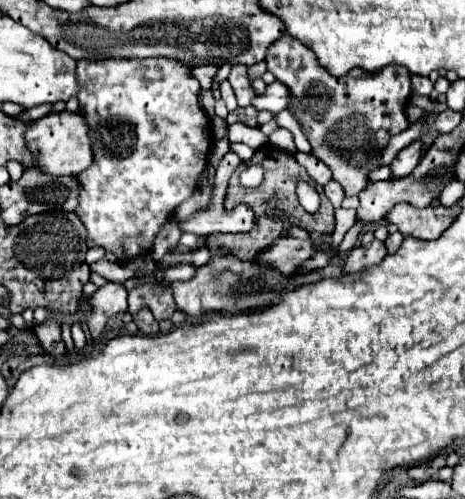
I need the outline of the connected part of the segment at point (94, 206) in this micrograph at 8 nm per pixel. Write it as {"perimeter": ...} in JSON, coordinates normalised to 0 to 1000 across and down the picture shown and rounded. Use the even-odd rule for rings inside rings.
{"perimeter":[[[338,114],[338,118],[222,118],[222,122],[191,122],[191,118],[174,118],[166,126],[166,158],[174,170],[174,182],[166,190],[170,198],[170,214],[174,214],[174,230],[183,234],[187,251],[191,251],[191,275],[196,275],[196,299],[200,299],[200,327],[166,351],[170,363],[170,407],[161,415],[161,427],[170,431],[170,439],[178,443],[183,459],[187,459],[187,491],[191,495],[226,495],[234,507],[243,507],[256,519],[282,519],[282,515],[299,515],[312,511],[333,479],[333,471],[342,467],[342,459],[355,451],[355,443],[363,443],[368,427],[415,391],[419,371],[428,351],[441,343],[445,335],[445,307],[449,307],[449,291],[454,291],[454,275],[449,275],[449,234],[441,230],[441,222],[428,210],[428,162],[411,150],[415,130],[411,126],[389,126],[381,118],[359,118],[359,114]]]}

